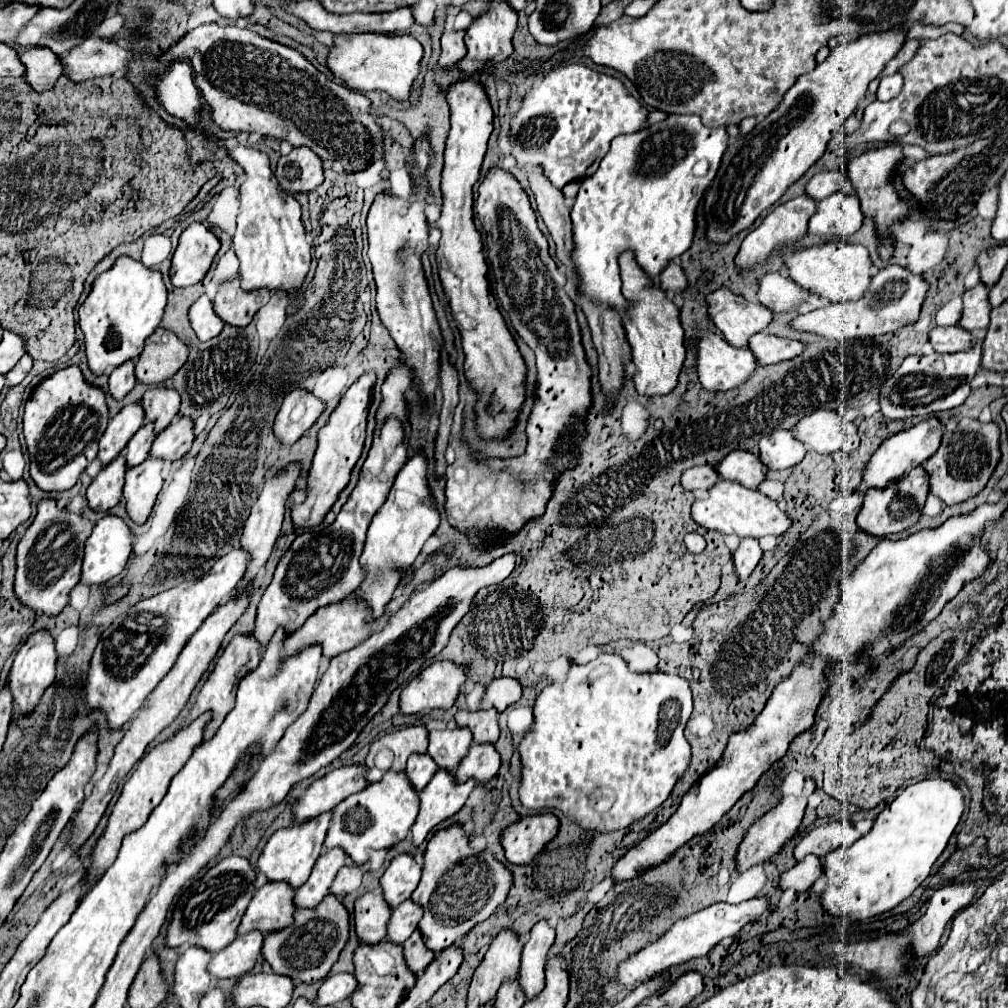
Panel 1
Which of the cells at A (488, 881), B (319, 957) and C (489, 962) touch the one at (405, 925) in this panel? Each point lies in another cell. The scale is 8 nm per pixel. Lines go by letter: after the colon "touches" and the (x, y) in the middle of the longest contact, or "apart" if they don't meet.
A: touches (421, 908)
B: apart
C: apart

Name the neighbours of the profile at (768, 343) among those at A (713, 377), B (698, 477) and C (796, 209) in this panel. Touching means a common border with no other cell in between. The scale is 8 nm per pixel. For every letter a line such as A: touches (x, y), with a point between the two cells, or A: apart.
A: touches (753, 356)
B: apart
C: apart

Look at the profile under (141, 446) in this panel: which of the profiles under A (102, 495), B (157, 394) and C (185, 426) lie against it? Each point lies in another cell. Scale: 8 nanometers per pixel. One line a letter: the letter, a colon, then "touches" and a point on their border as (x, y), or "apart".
A: touches (124, 460)
B: touches (153, 427)
C: touches (151, 445)

